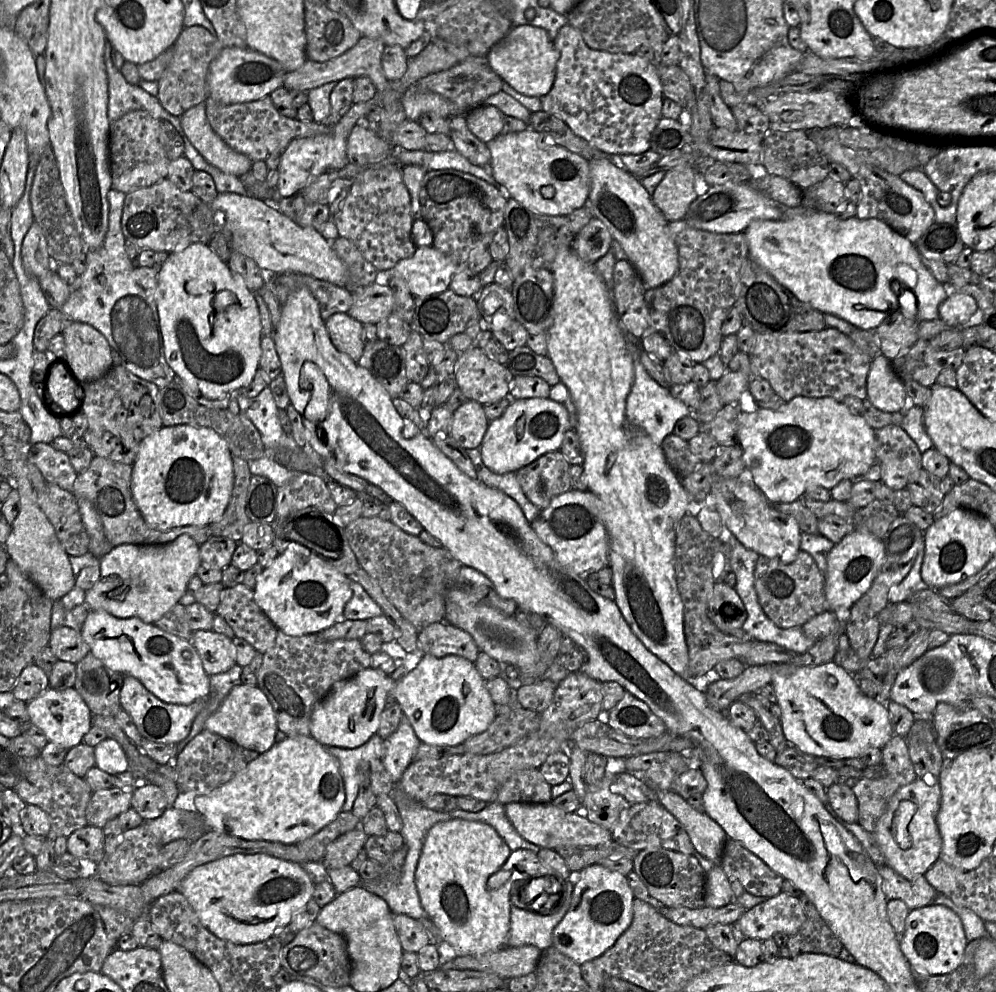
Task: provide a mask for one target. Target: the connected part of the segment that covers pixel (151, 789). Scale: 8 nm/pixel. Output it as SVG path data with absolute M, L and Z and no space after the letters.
M143 783L133 789L131 808L146 821L160 817L168 807L166 797L158 786Z

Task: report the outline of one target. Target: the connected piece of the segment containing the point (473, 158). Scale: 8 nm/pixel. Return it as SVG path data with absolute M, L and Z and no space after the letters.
M455 115L449 117L448 120L450 125L449 137L454 144L454 150L459 152L470 163L489 168L490 150L486 143L469 131L465 116Z

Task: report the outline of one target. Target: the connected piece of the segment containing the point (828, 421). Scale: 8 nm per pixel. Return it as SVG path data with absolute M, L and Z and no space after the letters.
M796 396L778 409L741 411L738 417L738 444L746 468L743 479L749 479L771 504L801 499L811 486L822 486L830 490L842 480L863 478L876 458L874 434L875 430L862 415L853 414L842 402L830 397Z

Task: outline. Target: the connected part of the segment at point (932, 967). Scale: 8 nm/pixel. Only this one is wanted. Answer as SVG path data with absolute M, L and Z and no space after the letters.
M929 904L910 910L905 929L899 936L900 949L912 970L920 975L943 975L953 972L961 964L968 940L961 919L943 905Z

